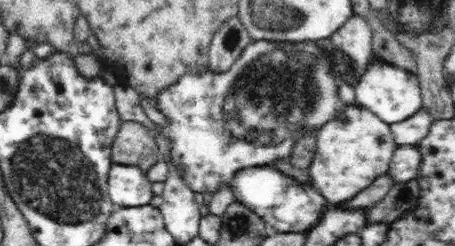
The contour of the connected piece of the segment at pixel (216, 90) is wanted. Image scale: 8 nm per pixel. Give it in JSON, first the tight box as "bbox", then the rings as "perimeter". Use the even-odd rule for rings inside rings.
{"bbox":[156,40,343,193],"perimeter":[[[266,40],[254,41],[244,49],[240,58],[227,71],[216,73],[216,71],[204,70],[200,74],[186,73],[172,85],[160,90],[156,108],[172,120],[166,136],[172,142],[172,162],[178,164],[180,170],[184,170],[184,183],[194,192],[216,193],[221,185],[229,185],[240,170],[248,169],[250,166],[272,166],[274,160],[288,159],[292,154],[292,140],[310,130],[317,130],[324,122],[332,120],[336,116],[336,110],[343,104],[336,91],[338,81],[330,73],[330,59],[326,56],[326,52],[322,52],[316,46],[316,42],[292,44],[267,42]]]}

